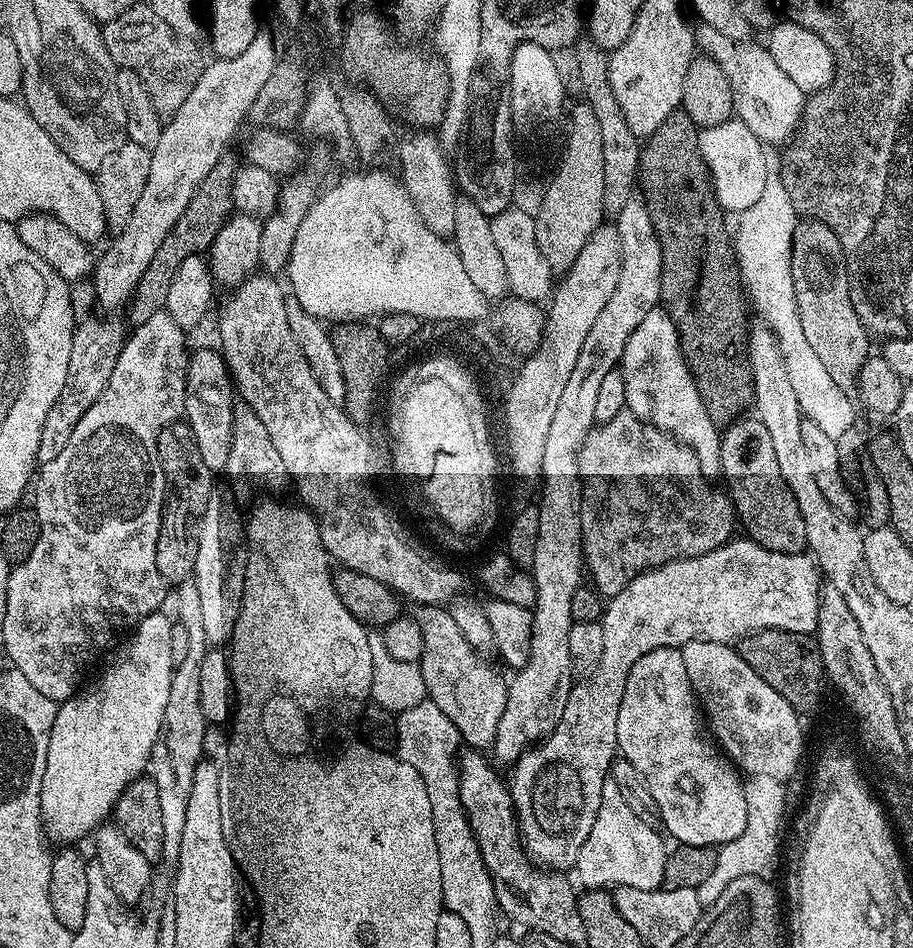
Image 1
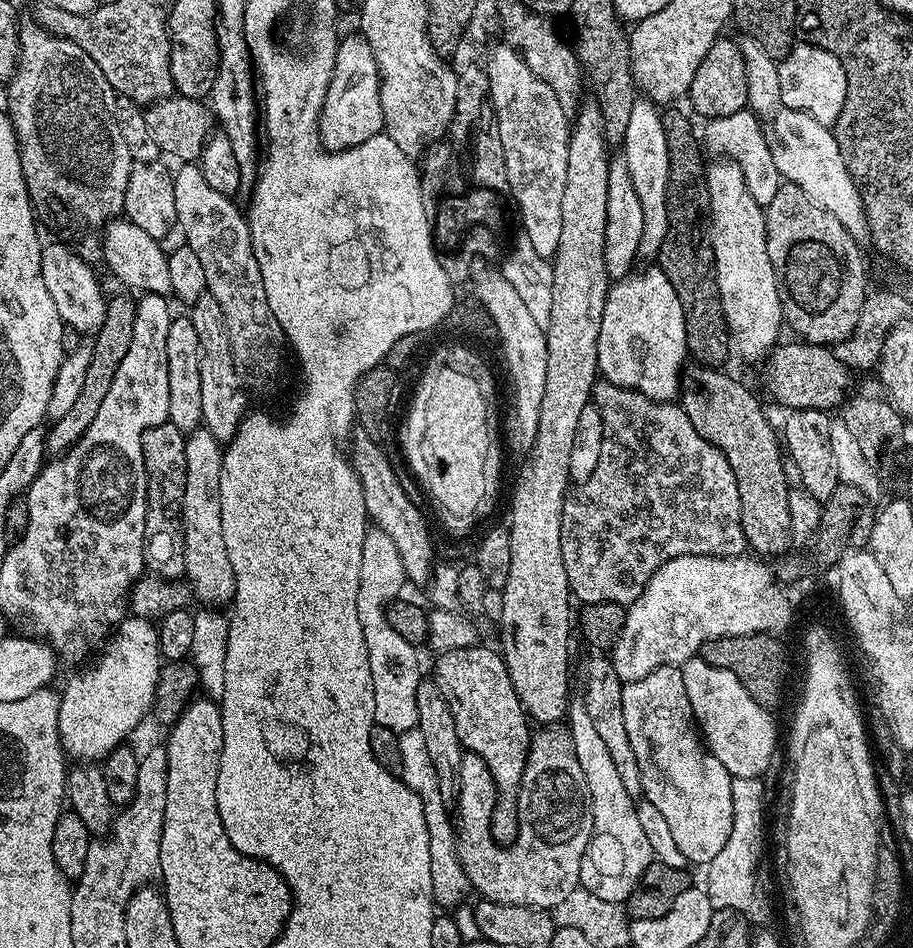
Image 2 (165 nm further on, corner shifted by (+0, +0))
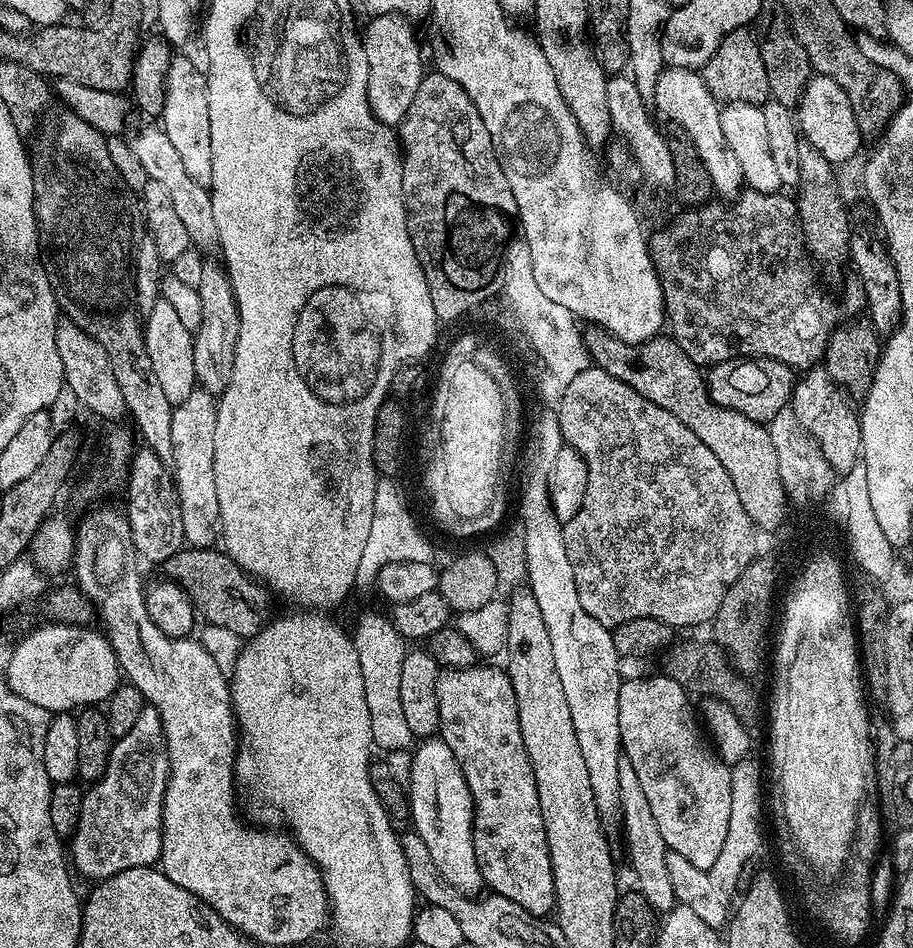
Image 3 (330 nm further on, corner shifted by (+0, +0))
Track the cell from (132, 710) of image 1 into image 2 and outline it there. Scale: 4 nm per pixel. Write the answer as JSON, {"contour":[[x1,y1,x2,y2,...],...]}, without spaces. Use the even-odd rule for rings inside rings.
{"contour":[[128,614,116,625,114,632,115,635,103,645,104,653,100,657,99,655,95,657,96,664,89,663,81,667,77,671,81,672,77,676,70,677,64,692,59,693,58,734,64,747,65,757,76,762,103,761,104,757,127,741,124,739,143,722,144,715,152,712,154,690,162,667,158,646,159,627,149,617]]}

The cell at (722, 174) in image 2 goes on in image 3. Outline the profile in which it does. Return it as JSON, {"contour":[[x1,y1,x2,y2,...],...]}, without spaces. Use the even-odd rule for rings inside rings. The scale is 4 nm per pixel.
{"contour":[[665,67,654,86,652,97,655,111,660,111,665,116,665,121,682,126,682,130,690,134,690,142,694,142,698,158,706,162,713,193,720,198,739,196,745,187,742,165,738,163,734,150,730,150,730,142,726,142,726,133,722,130,721,101,706,86,703,75,691,68]]}

